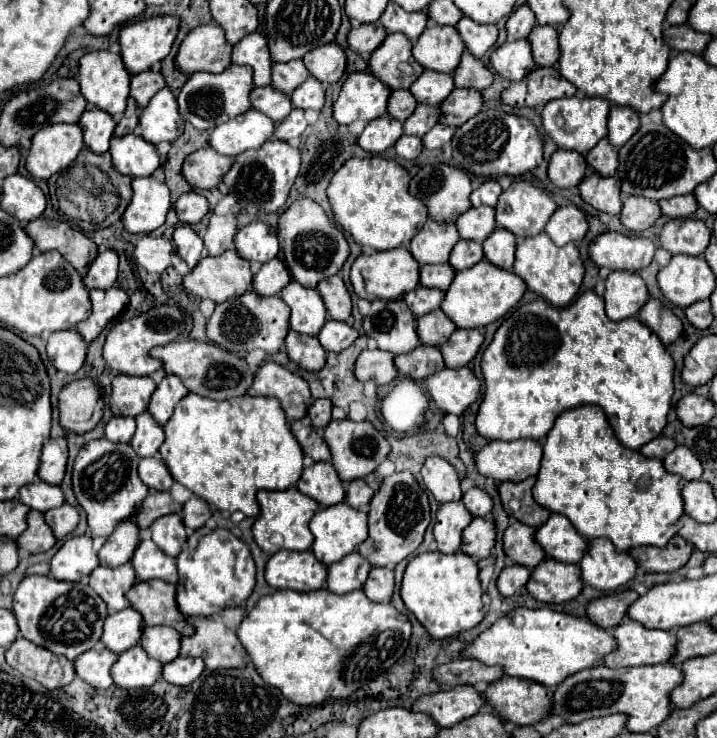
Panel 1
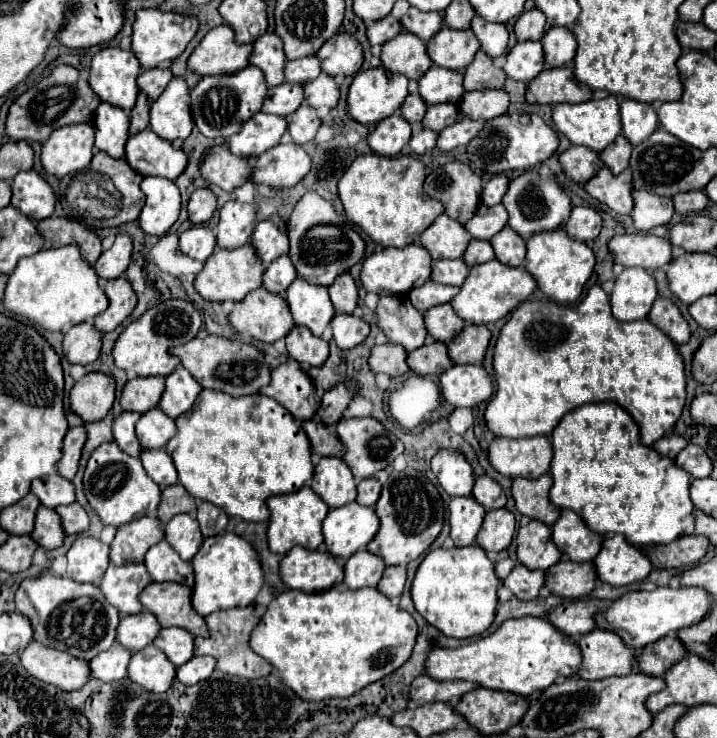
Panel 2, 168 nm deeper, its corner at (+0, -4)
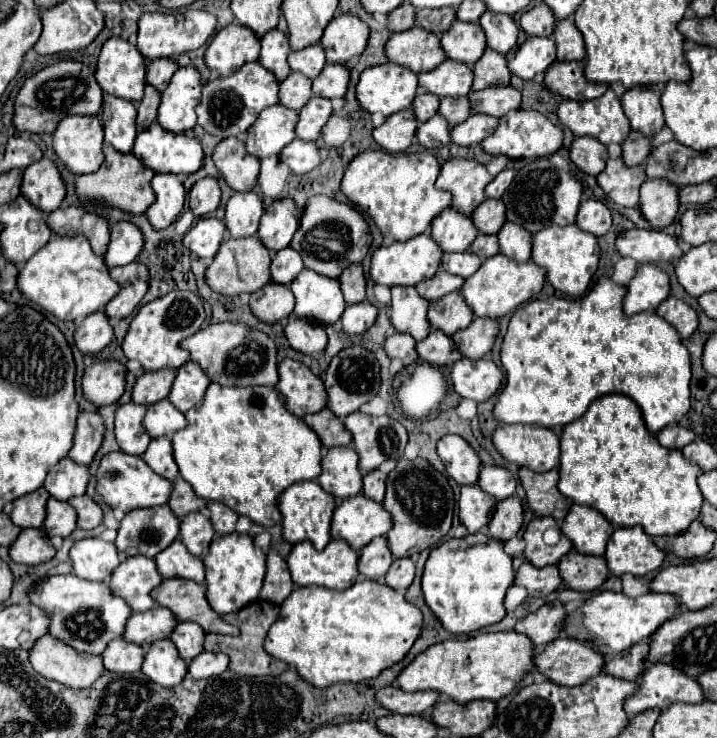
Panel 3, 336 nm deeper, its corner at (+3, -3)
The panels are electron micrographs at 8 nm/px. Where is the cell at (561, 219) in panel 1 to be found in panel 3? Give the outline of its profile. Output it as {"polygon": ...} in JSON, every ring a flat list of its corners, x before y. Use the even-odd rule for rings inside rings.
{"polygon":[[585,200,577,214,577,226,595,236,603,236,611,228,611,212,599,200]]}

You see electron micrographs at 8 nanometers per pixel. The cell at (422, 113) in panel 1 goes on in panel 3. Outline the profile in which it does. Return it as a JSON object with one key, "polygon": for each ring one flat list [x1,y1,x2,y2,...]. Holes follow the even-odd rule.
{"polygon":[[447,96,447,98,441,98,439,114,445,116,451,126,457,126,457,124,465,122,465,120,471,116,469,98,467,98,467,96,459,96,459,98]]}

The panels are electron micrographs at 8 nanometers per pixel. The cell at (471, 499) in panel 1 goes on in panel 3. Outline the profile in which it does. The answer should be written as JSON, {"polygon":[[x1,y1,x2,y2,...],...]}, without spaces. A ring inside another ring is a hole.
{"polygon":[[487,464,487,466,481,468,479,486,481,486,485,492,489,492,493,498,503,500,503,498,509,498,509,496,515,494,517,480,515,480,515,476,513,476,505,466]]}

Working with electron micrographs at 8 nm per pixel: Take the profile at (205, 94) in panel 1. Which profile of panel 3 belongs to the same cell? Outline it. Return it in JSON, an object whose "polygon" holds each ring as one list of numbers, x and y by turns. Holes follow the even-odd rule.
{"polygon":[[247,62,235,74,219,80,211,80,203,86,201,104,197,106,197,124,203,126,209,134,227,138,227,136,243,136,257,120,263,108,279,102,277,98,279,82,273,72,263,68,259,62]]}

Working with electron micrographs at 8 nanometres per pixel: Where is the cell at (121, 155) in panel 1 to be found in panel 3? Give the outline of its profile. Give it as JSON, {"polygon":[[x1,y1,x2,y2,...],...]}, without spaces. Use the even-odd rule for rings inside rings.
{"polygon":[[157,122,143,130,133,146,133,154,153,172,193,174,203,164,203,148,197,136,171,134]]}

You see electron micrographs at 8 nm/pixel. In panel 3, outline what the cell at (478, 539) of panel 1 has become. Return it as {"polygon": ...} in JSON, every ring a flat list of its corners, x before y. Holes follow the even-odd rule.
{"polygon":[[517,496,501,500,489,522,489,534,503,542,511,540,523,526,523,504]]}

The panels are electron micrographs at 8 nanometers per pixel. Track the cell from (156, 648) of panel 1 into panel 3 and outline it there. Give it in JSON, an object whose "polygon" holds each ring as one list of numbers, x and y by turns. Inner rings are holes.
{"polygon":[[179,622,171,634,171,640,175,642,183,660,193,660,197,654,203,652,205,636,207,636,207,632,199,624]]}

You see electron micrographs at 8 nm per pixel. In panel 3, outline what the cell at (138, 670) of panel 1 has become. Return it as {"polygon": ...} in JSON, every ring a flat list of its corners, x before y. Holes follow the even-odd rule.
{"polygon":[[155,640,147,650,141,670,153,682,165,688,173,688,185,678,187,662,179,656,171,640]]}

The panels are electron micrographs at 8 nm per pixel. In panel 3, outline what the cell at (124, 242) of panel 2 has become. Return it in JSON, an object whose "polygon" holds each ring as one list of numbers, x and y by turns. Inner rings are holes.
{"polygon":[[121,220,117,224,113,224,111,228,111,242,109,242,109,250,105,254,107,266,123,266,133,262,141,250,143,250,143,234,141,230,127,220]]}

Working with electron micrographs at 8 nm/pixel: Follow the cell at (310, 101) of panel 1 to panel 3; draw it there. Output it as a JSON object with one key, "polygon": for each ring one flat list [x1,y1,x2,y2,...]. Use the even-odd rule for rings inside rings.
{"polygon":[[325,64,313,80,313,94,325,98,343,98,349,86,349,68,343,64]]}

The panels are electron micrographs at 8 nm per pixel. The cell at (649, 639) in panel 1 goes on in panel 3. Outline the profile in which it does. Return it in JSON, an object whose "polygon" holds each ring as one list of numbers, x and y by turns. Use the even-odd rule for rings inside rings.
{"polygon":[[555,638,533,658,537,672,561,686,579,686,603,672,603,658,585,642]]}

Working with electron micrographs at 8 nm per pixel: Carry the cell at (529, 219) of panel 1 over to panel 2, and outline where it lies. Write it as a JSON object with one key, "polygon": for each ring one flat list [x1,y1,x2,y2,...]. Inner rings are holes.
{"polygon":[[532,169,524,171,522,175,510,181,510,187,508,187,508,193,504,195,502,205,508,211,508,225,522,239,530,239,534,233,540,233,540,231,560,229,568,221,568,213,572,209,570,199,560,189,560,185,554,179,542,179,538,171,532,171]]}

